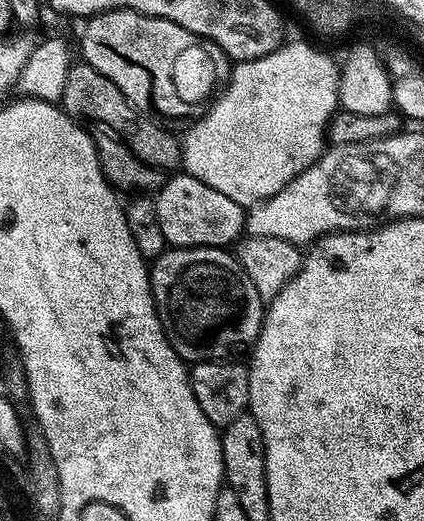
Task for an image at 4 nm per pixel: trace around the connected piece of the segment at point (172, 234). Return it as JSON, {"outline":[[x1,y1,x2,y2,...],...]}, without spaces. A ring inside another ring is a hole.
{"outline":[[186,172,177,173,160,187,155,195,158,224,162,224,162,236,166,236,168,246,218,246,228,248,245,233,246,210,230,196,214,192,210,184,202,184]]}

